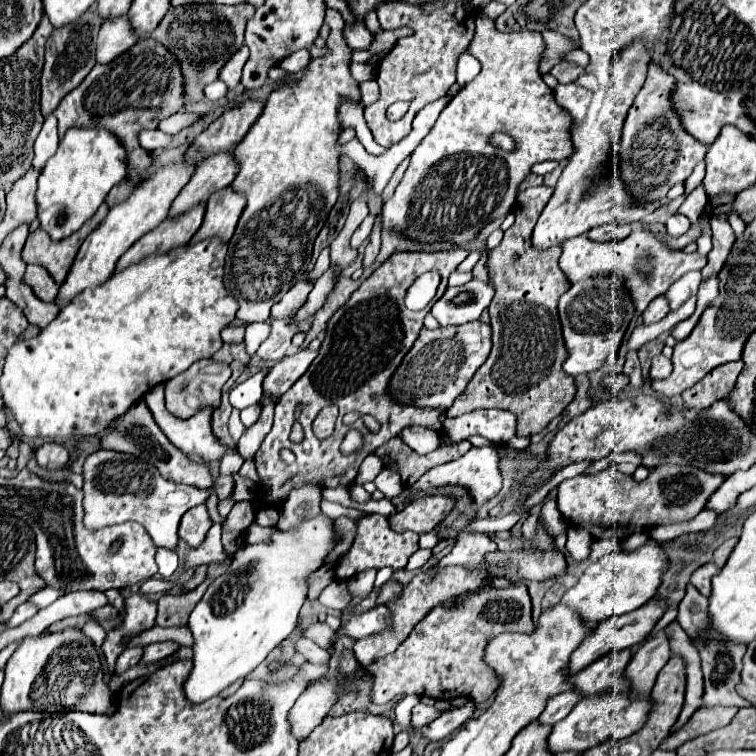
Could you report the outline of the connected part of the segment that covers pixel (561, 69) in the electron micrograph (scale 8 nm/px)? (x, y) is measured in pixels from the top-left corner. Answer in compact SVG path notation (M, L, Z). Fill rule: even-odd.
M562 61L562 63L558 63L556 67L552 67L550 73L552 73L560 83L572 83L582 71L584 71L584 69L582 69L580 65L576 65L576 63L568 63L568 61Z

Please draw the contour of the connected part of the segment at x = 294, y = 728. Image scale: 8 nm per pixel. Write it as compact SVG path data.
M334 681L308 687L288 713L290 731L298 741L304 741L320 721L324 721L330 705L336 701L338 689Z

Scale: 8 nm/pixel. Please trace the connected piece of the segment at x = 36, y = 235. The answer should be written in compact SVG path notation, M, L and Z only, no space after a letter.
M104 203L76 233L72 233L72 237L66 237L64 241L52 241L42 229L36 229L24 245L22 251L22 259L26 263L36 263L36 265L44 265L48 269L48 273L52 275L52 279L56 283L64 281L64 275L68 273L82 241L86 239L86 235L90 235L98 223L108 215L108 205Z

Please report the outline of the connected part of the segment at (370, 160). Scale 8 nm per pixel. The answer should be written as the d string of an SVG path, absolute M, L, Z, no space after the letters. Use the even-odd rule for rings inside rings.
M326 9L324 23L330 28L330 39L326 41L330 55L312 59L300 81L288 81L274 89L262 115L232 153L240 169L230 187L246 197L246 207L228 245L224 287L228 293L234 293L238 301L236 317L244 323L266 321L272 305L308 271L314 239L322 229L324 215L328 217L338 199L338 157L348 155L355 161L373 179L373 193L381 195L394 169L418 147L450 101L440 97L426 105L415 117L408 137L380 156L370 155L360 141L338 145L338 97L360 99L360 93L348 71L350 47L340 37L342 15Z

